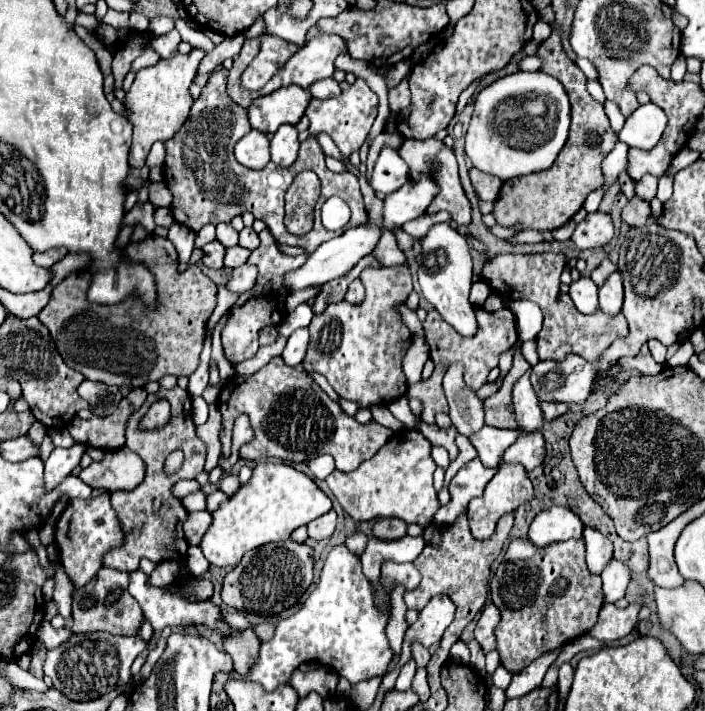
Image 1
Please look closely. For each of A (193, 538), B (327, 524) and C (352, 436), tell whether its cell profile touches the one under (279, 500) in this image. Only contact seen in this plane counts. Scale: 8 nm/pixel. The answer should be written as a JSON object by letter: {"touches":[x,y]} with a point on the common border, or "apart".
{"A":{"touches":[207,528]},"B":{"touches":[320,515]},"C":{"touches":[275,459]}}

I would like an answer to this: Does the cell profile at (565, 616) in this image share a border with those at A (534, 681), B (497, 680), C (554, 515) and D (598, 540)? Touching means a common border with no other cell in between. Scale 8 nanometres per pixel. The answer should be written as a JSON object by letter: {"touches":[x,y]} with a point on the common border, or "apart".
{"A":{"touches":[538,657]},"B":{"touches":[506,669]},"C":{"touches":[551,543]},"D":{"touches":[586,561]}}

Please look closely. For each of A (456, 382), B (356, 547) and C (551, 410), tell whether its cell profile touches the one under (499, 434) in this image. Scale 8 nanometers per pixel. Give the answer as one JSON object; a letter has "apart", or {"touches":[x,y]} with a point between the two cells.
{"A":{"touches":[477,431]},"B":"apart","C":"apart"}

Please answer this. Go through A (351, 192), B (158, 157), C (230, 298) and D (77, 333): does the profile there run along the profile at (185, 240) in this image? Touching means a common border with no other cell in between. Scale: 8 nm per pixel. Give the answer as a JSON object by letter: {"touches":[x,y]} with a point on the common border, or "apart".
{"A":{"touches":[185,225]},"B":"apart","C":"apart","D":{"touches":[174,248]}}

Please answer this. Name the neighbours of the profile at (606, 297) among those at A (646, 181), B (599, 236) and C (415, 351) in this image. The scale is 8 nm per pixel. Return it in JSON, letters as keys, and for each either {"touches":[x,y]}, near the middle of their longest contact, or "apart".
{"A":"apart","B":"apart","C":"apart"}

